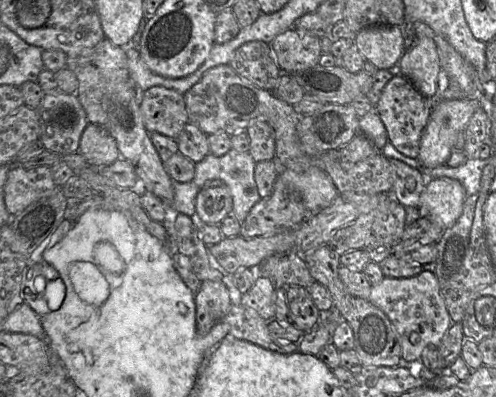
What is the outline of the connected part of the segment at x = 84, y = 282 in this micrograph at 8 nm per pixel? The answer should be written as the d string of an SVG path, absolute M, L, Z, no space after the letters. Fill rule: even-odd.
M85 261L70 266L69 277L79 298L90 305L99 306L109 296L109 284L98 268Z

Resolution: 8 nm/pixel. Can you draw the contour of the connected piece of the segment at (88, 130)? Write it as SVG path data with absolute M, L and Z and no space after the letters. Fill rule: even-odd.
M89 123L84 129L78 152L90 167L104 167L119 159L119 149L114 137L105 128Z

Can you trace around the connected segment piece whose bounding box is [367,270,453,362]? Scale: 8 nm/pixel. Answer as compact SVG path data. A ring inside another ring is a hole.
M424 270L409 278L384 277L378 285L372 286L367 300L382 310L391 321L400 336L402 358L407 362L421 359L424 348L429 345L439 347L453 324L441 295L438 279L431 271ZM412 332L418 333L420 337L415 345L409 340Z

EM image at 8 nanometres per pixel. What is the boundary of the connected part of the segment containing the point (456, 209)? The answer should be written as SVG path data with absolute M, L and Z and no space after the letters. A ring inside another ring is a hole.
M427 179L420 197L420 217L429 217L443 229L452 227L462 214L466 197L464 187L456 179Z

